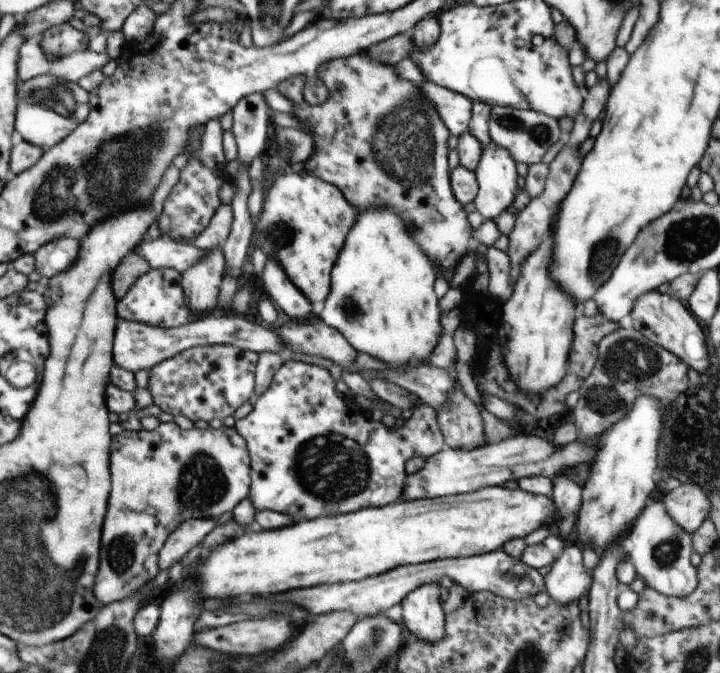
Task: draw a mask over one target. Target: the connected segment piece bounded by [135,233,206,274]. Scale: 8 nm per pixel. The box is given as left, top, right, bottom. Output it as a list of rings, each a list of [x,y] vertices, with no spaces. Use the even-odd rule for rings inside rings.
[[[155,233],[148,235],[135,252],[146,256],[154,269],[175,268],[182,274],[198,264],[206,254],[206,250],[192,244],[176,242]]]

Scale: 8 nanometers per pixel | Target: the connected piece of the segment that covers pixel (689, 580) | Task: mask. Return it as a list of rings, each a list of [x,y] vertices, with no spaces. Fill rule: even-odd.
[[[661,494],[652,496],[642,510],[641,516],[627,535],[625,547],[630,556],[628,559],[634,564],[637,575],[644,580],[646,587],[666,596],[684,598],[692,594],[698,585],[697,568],[690,562],[690,554],[694,551],[693,541],[693,535],[682,530],[682,526],[678,526],[678,522],[670,518]]]

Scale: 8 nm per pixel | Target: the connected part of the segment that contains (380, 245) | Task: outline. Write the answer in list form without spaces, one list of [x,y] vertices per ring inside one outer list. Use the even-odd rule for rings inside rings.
[[[388,208],[359,211],[350,228],[344,248],[331,272],[330,294],[317,308],[317,318],[336,328],[359,353],[365,352],[384,363],[386,368],[418,368],[434,354],[442,340],[438,298],[434,294],[436,270],[430,258],[408,232],[404,220]]]

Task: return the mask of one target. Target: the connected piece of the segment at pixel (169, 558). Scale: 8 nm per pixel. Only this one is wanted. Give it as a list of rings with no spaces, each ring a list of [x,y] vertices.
[[[190,518],[190,521],[178,526],[177,530],[170,534],[169,541],[162,549],[160,557],[161,570],[172,570],[178,562],[182,562],[184,556],[194,546],[200,544],[217,524],[218,518],[216,518],[216,522],[210,520],[210,518]]]

